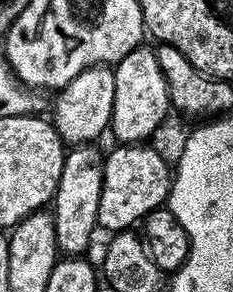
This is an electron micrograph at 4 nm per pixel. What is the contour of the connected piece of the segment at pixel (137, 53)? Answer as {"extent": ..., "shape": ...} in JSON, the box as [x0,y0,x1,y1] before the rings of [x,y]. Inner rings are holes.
{"extent":[109,48,172,143],"shape":[[[146,48],[132,50],[113,66],[116,99],[112,103],[109,132],[114,133],[114,141],[118,143],[149,142],[150,136],[161,127],[166,112],[171,112],[172,109],[164,71],[160,71],[160,63],[156,63],[154,49]]]}

